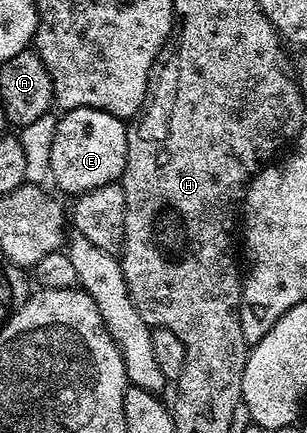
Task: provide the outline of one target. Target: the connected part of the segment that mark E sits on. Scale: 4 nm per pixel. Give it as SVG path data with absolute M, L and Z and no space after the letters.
M91 107L65 112L56 125L56 137L52 137L52 183L69 197L77 197L100 185L119 182L126 168L130 138L127 124L112 113Z

